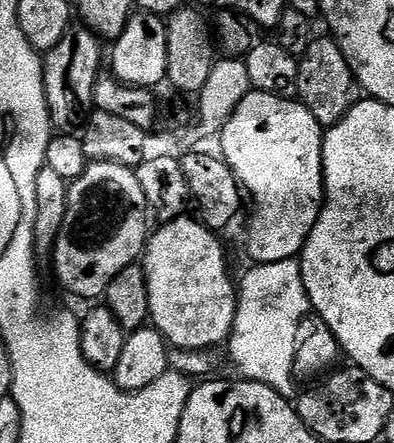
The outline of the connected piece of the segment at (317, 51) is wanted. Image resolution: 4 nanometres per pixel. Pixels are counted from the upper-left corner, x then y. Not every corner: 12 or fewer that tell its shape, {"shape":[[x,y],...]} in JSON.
{"shape":[[332,38],[298,59],[296,99],[322,129],[363,98]]}

